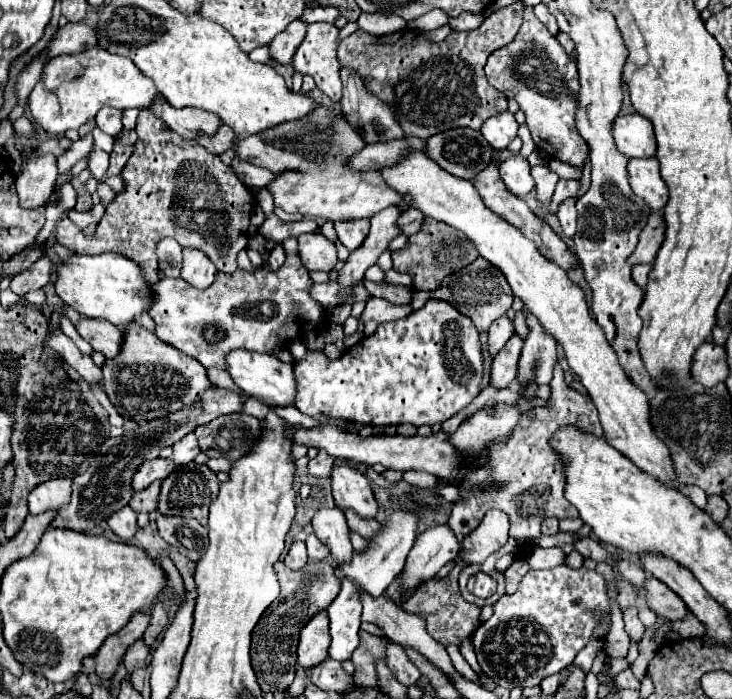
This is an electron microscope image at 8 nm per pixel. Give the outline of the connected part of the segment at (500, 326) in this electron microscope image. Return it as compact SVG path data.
M508 315L494 321L488 329L488 351L492 355L496 355L504 347L504 343L512 337L512 333L514 333L514 327L512 327L512 321Z

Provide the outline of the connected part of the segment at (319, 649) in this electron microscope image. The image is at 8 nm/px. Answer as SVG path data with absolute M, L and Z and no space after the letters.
M318 611L300 633L298 643L298 663L300 667L314 667L328 657L330 633L326 611Z

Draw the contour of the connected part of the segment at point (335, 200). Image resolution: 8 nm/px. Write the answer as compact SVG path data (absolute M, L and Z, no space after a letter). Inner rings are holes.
M320 107L312 115L300 121L288 121L272 129L266 129L262 133L236 139L234 151L240 161L278 173L266 189L272 193L274 205L284 209L286 213L302 213L304 217L313 215L320 220L336 221L336 219L372 217L374 213L390 205L398 205L406 209L402 197L384 183L380 173L376 171L362 173L344 167L346 159L354 151L360 151L364 147L362 143L364 141L360 139L358 131L354 131L352 125L348 125L344 119L332 117L328 109ZM286 169L298 169L310 173L298 173Z

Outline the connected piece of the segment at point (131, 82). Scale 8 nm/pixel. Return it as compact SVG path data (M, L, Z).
M92 47L80 55L60 55L50 59L28 97L28 109L44 131L64 135L68 129L78 129L88 119L94 119L104 105L116 109L144 109L156 95L154 81L142 75L128 57L114 57L112 53L106 53L106 49Z

